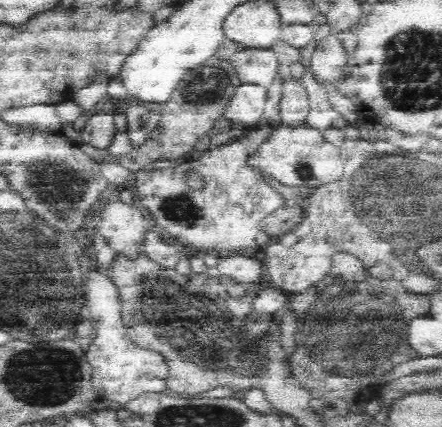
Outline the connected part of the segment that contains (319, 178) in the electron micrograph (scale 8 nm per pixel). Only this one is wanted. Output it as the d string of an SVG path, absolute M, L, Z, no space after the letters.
M279 125L268 140L250 156L250 166L262 169L270 177L287 187L319 187L338 180L343 173L343 160L335 145L326 141L323 132L308 125Z

